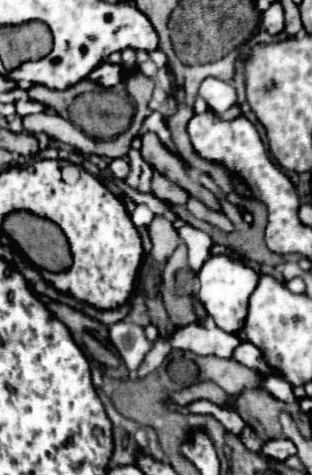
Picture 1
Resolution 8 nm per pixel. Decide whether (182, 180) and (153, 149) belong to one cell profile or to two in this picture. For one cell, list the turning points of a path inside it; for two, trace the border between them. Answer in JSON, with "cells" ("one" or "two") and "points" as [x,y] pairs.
{"cells":"one","points":[[170,164]]}

